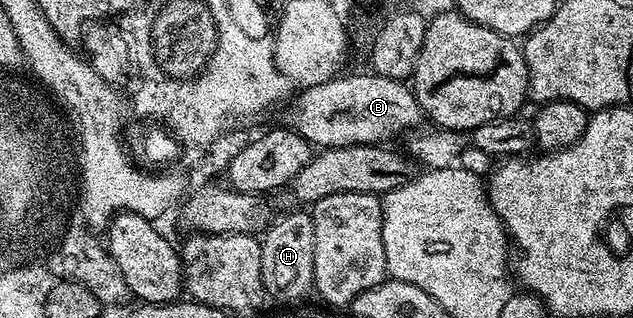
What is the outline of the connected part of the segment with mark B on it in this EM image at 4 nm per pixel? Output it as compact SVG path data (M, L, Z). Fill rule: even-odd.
M371 72L347 74L331 78L326 84L303 87L291 103L291 106L293 105L291 129L304 137L313 147L356 146L359 142L367 146L388 144L391 143L391 138L396 138L399 134L407 135L421 125L419 122L420 118L422 119L422 111L418 100L403 81L384 78L381 74Z

